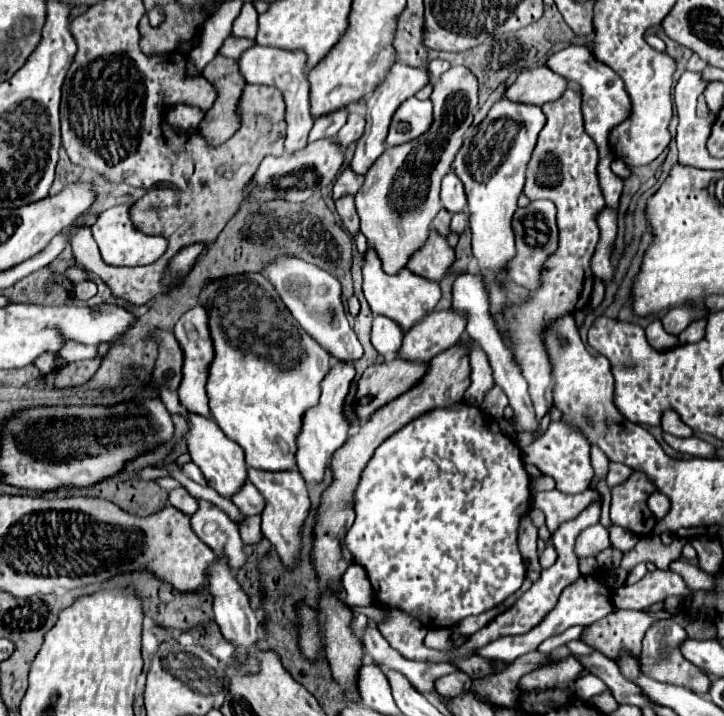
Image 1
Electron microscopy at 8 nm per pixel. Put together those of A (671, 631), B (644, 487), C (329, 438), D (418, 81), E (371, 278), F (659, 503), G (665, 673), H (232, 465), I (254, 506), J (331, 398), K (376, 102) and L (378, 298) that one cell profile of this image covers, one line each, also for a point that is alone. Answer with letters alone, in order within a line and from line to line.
A G
B
C J
D K
E L
F
H
I

